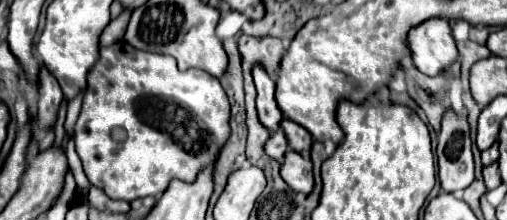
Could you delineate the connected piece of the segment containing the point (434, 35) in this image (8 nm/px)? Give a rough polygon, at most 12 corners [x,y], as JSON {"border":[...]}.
{"border":[[449,22],[411,30],[415,66],[427,76],[459,58]]}

